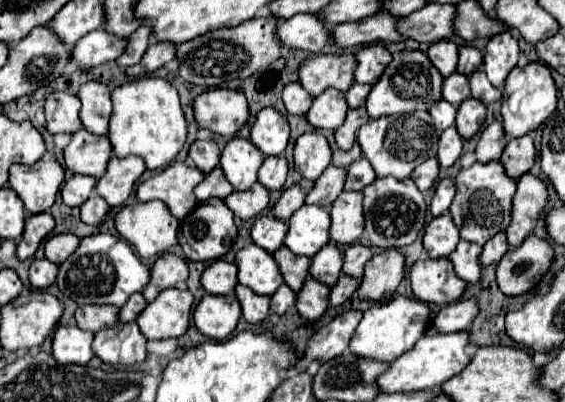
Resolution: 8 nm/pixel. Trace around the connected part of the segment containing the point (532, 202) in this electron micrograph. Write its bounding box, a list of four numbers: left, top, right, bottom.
[506,173,546,249]

